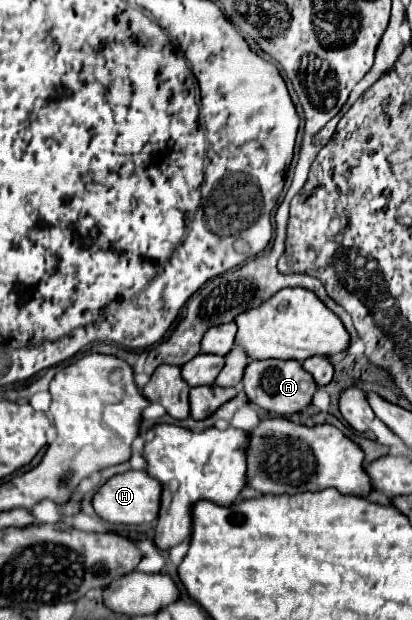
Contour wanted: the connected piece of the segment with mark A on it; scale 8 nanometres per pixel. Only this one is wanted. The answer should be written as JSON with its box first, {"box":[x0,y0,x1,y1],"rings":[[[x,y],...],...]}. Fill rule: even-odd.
{"box":[242,360,318,416],"rings":[[[252,360],[244,370],[242,386],[250,402],[280,416],[290,416],[306,408],[318,390],[312,376],[308,376],[308,372],[304,372],[302,364],[296,360]]]}

